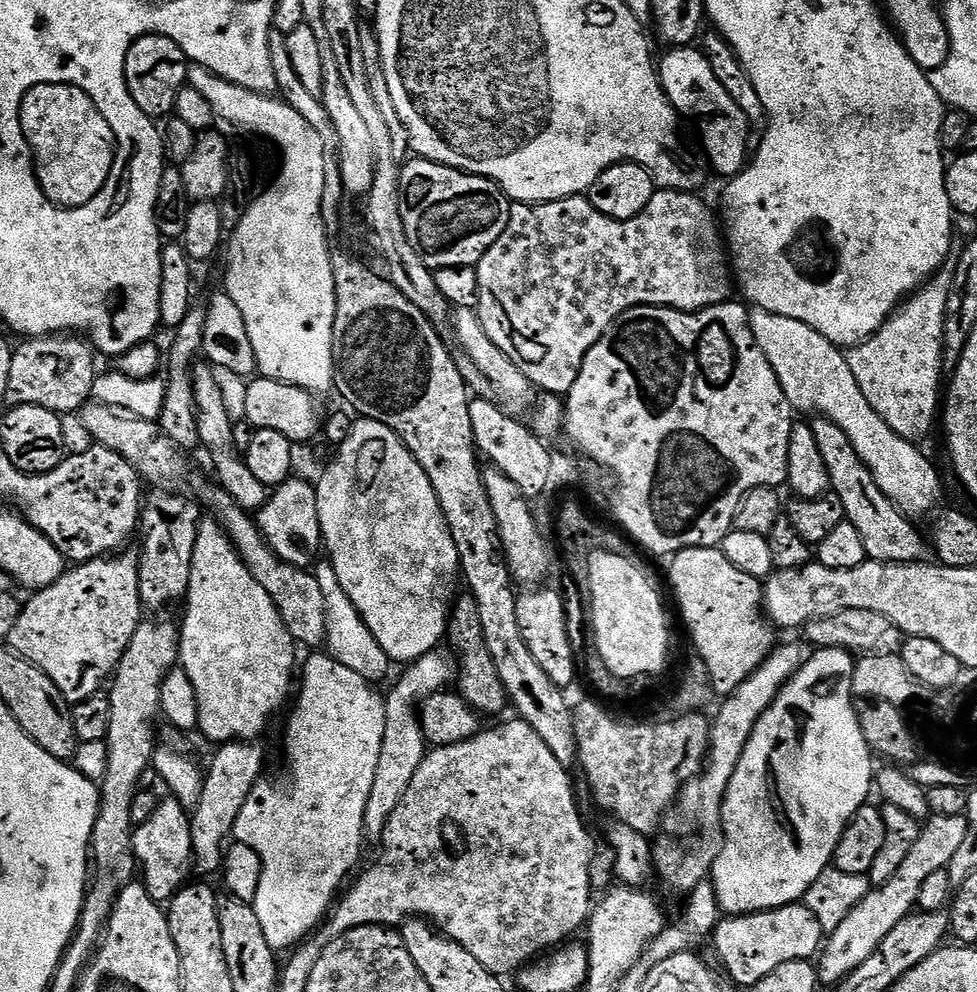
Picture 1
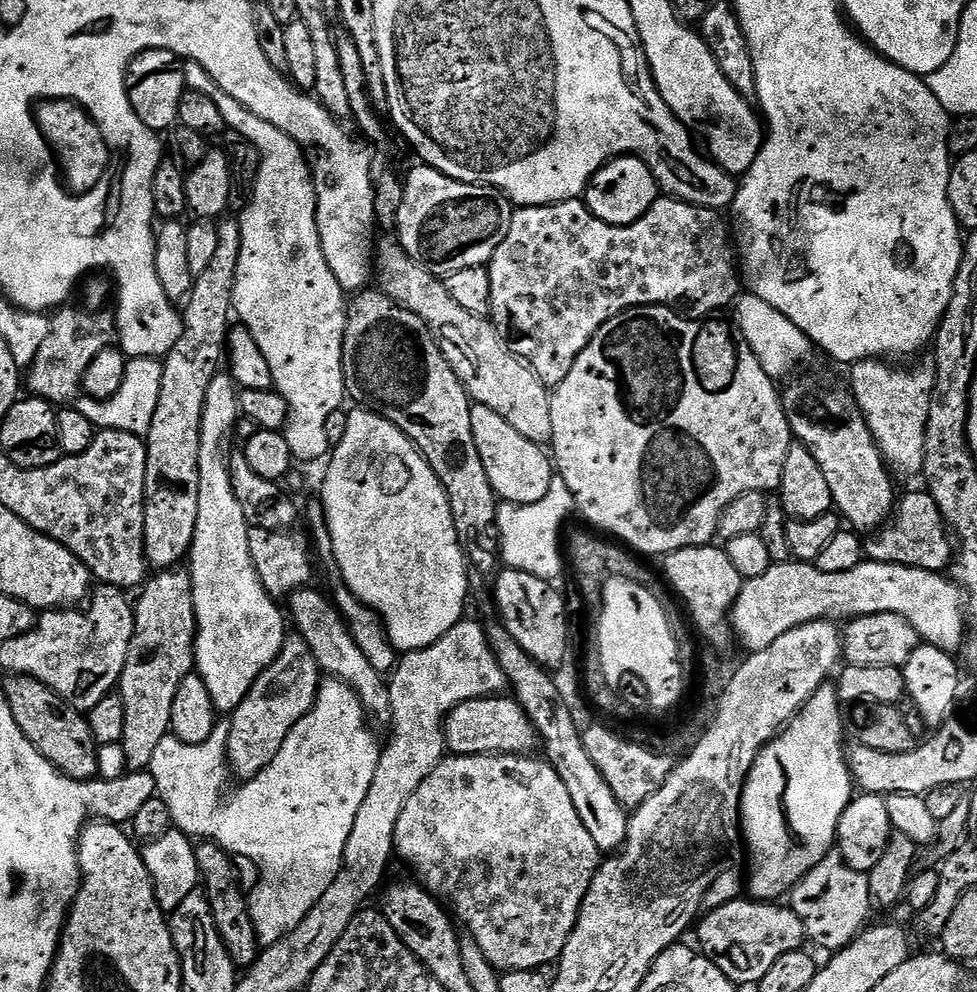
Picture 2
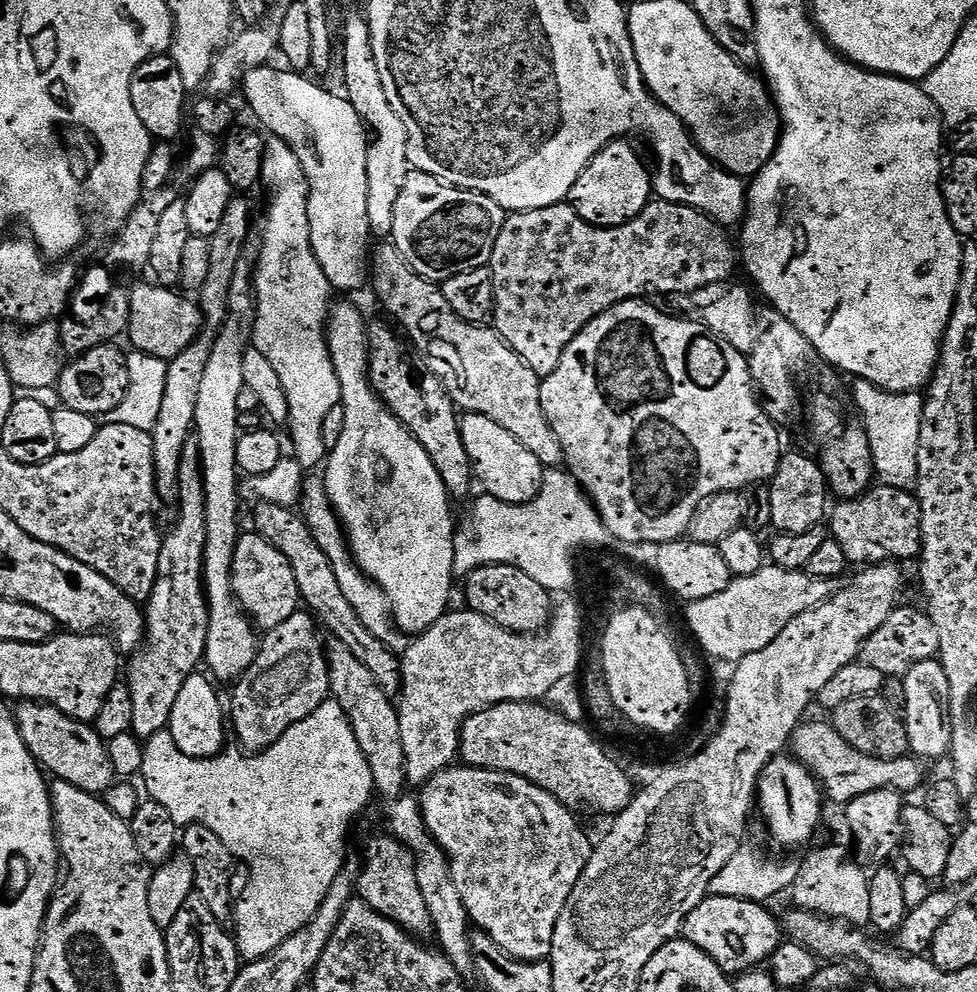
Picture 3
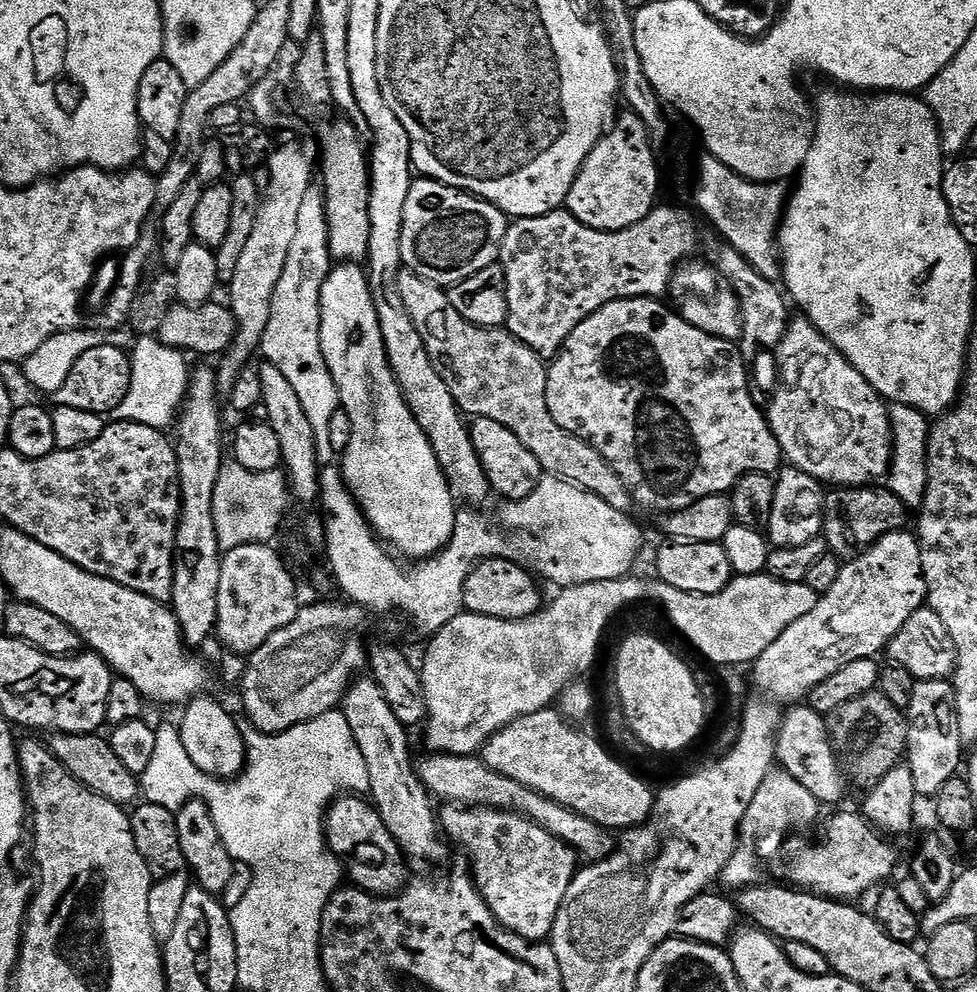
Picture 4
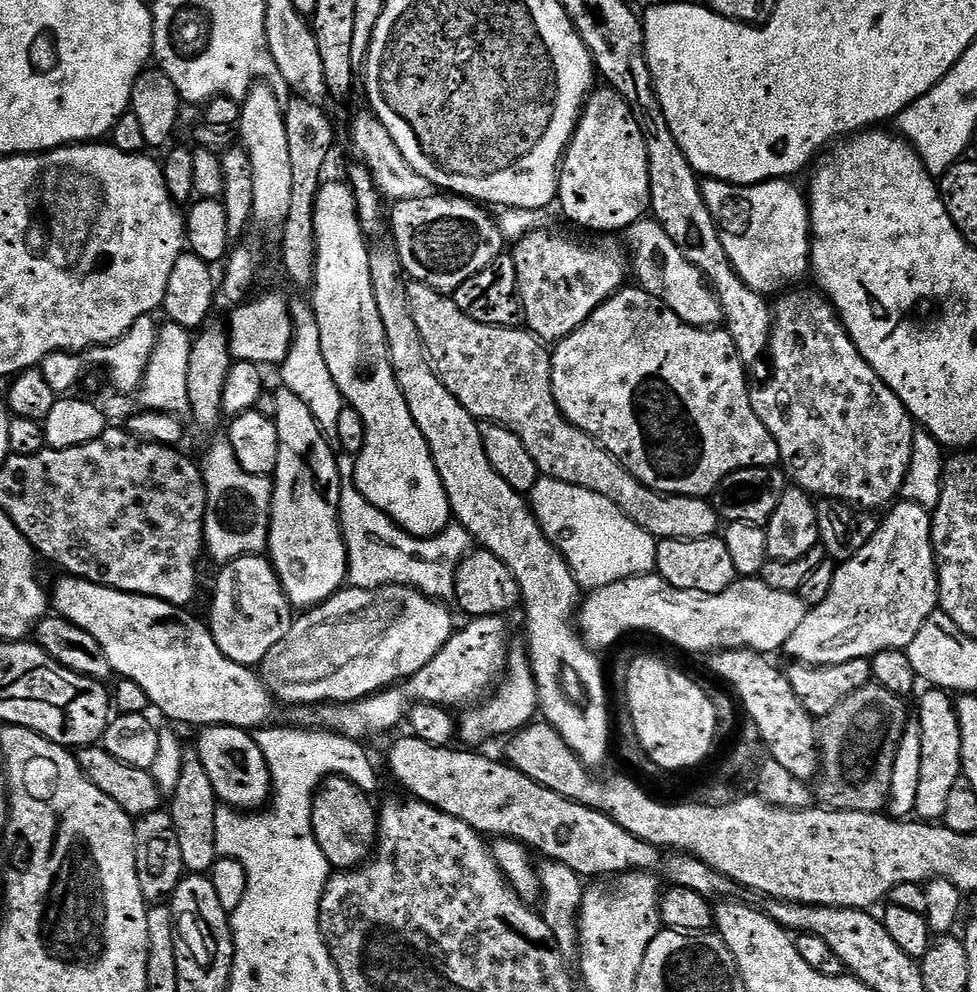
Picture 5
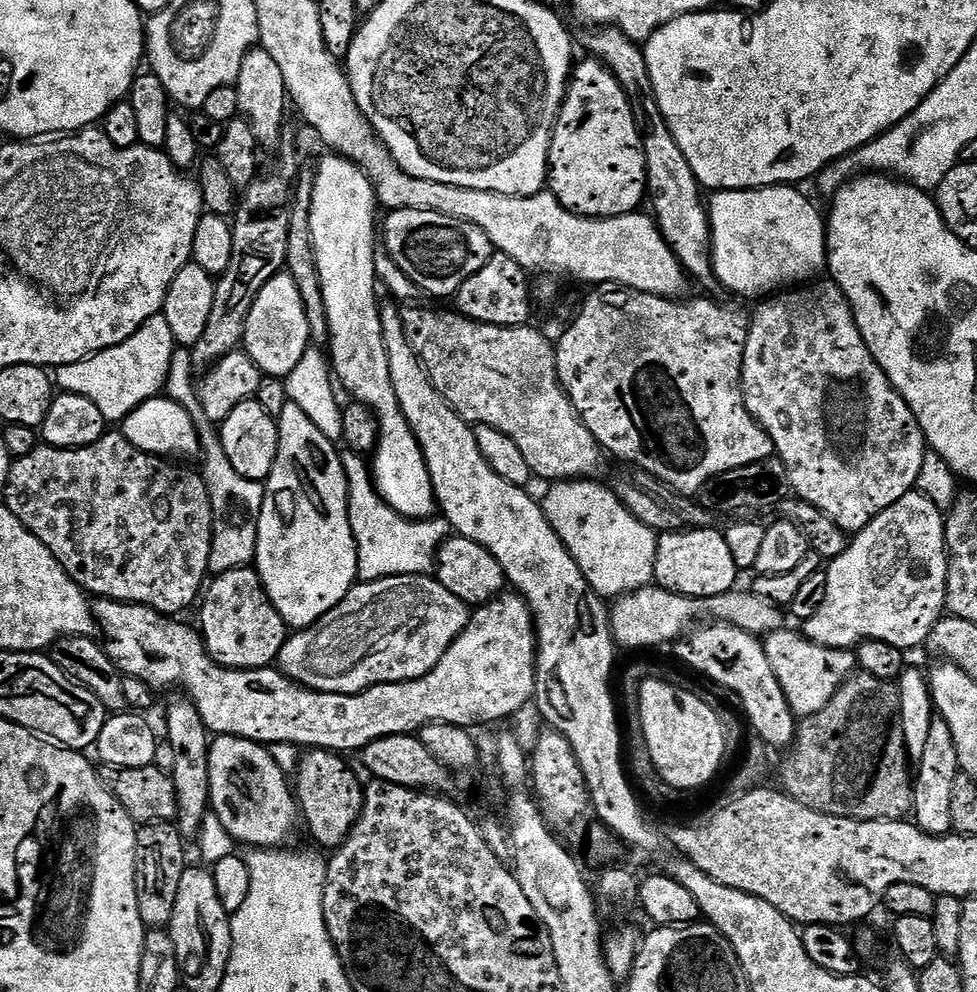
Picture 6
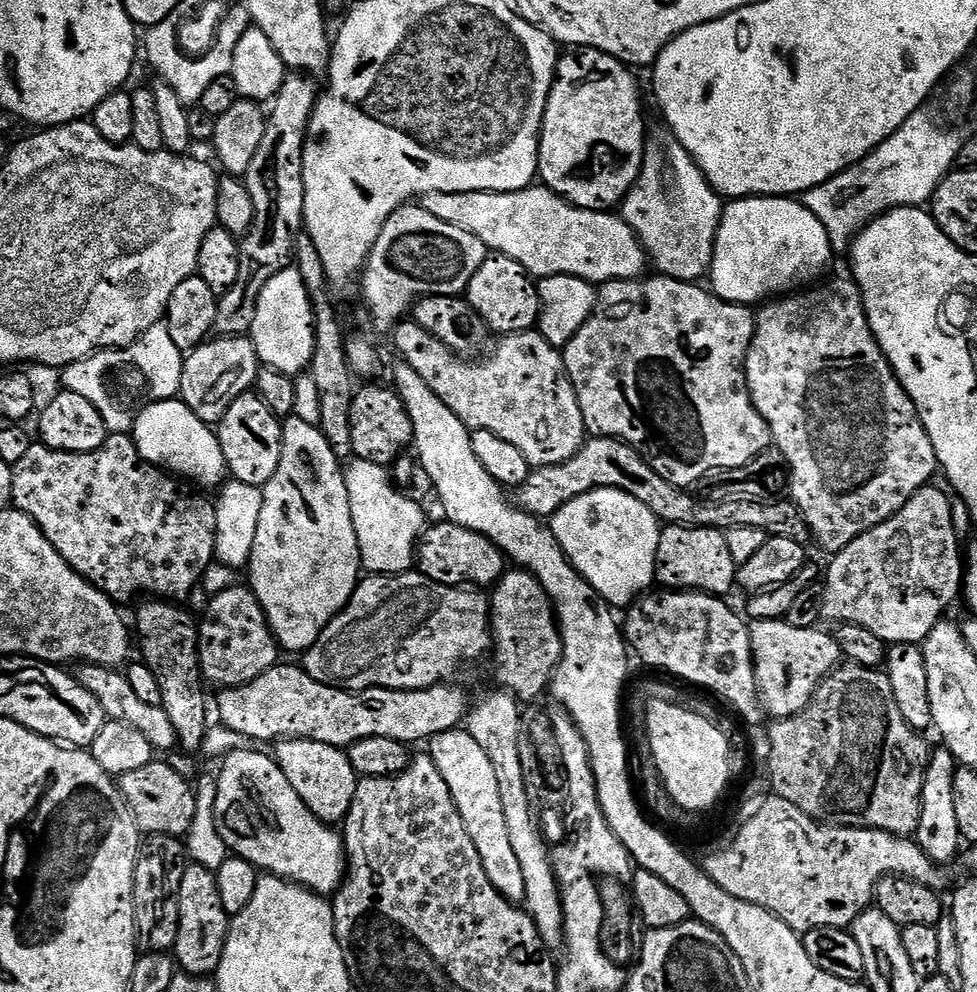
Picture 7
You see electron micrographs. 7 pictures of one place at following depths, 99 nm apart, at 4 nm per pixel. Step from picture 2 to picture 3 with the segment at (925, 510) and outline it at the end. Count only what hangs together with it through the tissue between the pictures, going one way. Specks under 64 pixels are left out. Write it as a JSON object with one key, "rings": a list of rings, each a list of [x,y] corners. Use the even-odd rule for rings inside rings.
{"rings":[[[885,484],[874,486],[856,500],[840,500],[831,505],[830,536],[842,546],[842,550],[846,550],[849,565],[852,566],[891,564],[893,562],[905,562],[904,560],[915,561],[919,557],[920,548],[924,545],[920,501],[912,492],[903,492]]]}

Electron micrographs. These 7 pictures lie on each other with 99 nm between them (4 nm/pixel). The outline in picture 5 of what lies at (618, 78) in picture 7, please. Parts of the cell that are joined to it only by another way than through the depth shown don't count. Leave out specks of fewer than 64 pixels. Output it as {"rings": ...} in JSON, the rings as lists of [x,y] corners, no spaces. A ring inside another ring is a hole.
{"rings":[[[597,87],[584,102],[584,111],[560,162],[559,204],[570,223],[592,232],[623,233],[649,215],[646,142],[642,130],[638,130],[638,122],[630,114],[630,106],[612,88]]]}

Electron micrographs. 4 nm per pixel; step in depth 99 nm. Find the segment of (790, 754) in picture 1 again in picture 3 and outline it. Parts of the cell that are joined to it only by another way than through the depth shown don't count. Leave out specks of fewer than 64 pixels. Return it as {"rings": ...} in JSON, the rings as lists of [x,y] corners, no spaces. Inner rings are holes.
{"rings":[[[788,754],[771,760],[760,775],[758,785],[758,812],[764,815],[767,835],[784,848],[802,847],[820,824],[820,796],[822,800],[822,789],[816,777],[799,760]]]}

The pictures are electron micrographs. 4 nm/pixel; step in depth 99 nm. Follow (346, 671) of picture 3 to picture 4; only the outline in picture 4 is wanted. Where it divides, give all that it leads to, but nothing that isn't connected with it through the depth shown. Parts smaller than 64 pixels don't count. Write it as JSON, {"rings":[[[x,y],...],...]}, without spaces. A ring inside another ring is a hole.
{"rings":[[[371,678],[359,680],[349,684],[348,691],[344,693],[342,711],[346,722],[350,722],[358,750],[362,750],[362,758],[366,758],[371,803],[405,857],[436,860],[440,856],[441,840],[438,835],[438,816],[434,808],[432,812],[433,797],[420,780],[414,760],[412,764],[412,752],[408,749],[409,729],[398,722],[398,718],[394,718],[390,702],[386,702],[382,690]]]}

